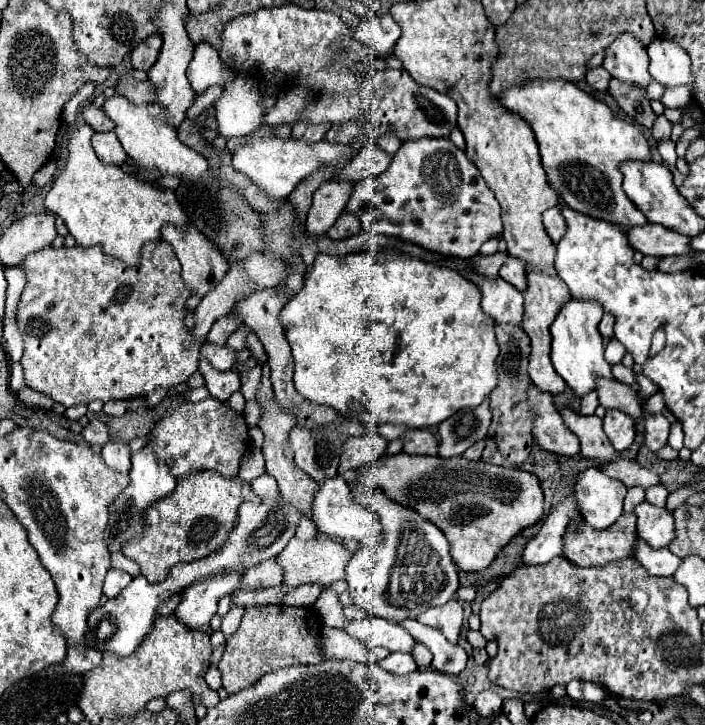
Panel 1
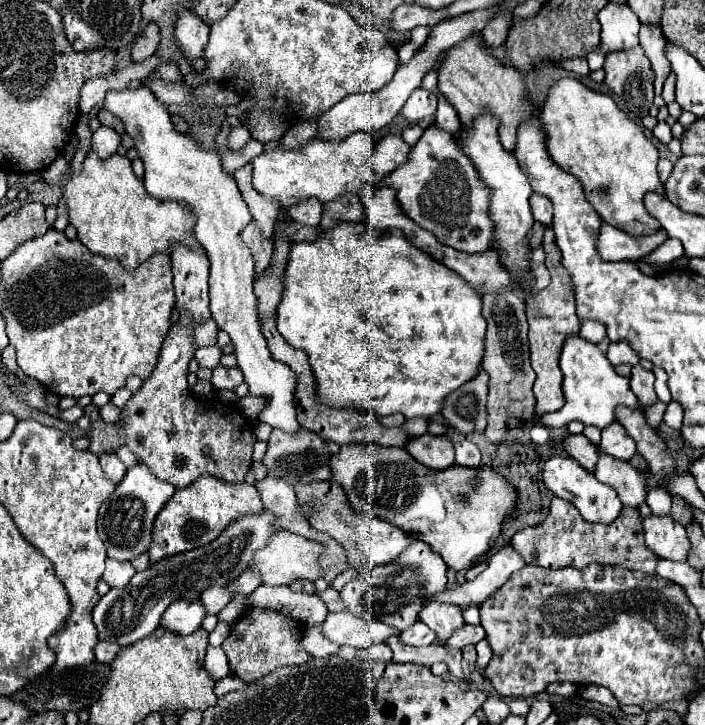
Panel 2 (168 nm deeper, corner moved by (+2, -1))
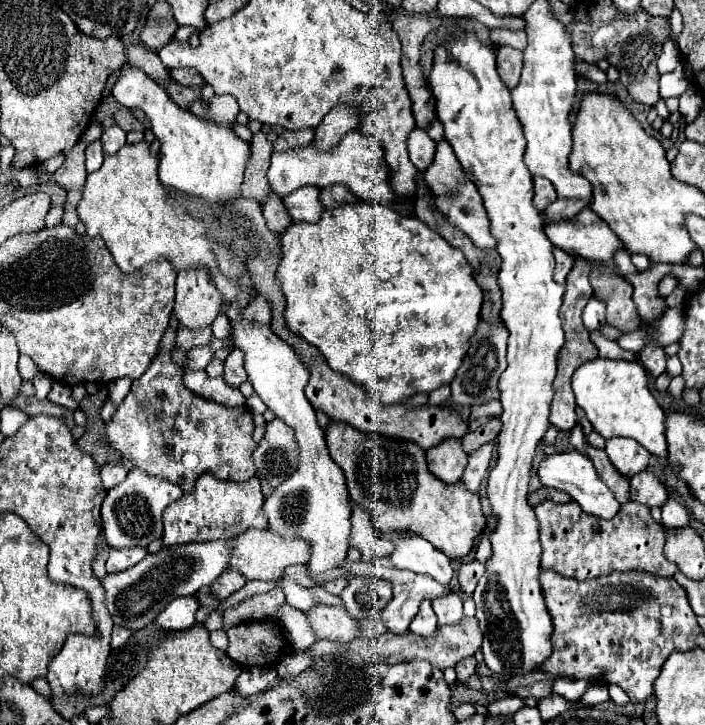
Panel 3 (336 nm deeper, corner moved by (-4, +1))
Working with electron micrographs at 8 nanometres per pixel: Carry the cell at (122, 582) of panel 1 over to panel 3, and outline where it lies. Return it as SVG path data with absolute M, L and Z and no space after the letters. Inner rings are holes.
M109 548L109 558L107 558L107 572L115 574L115 572L123 572L133 568L137 562L141 562L145 558L147 550L137 548L125 548L125 550L113 550Z

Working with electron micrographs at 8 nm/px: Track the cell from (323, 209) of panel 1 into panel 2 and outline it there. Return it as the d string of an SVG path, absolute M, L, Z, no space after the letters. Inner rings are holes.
M307 198L295 206L291 206L287 210L289 218L303 224L303 226L319 226L319 220L321 220L321 208L323 204L315 198Z

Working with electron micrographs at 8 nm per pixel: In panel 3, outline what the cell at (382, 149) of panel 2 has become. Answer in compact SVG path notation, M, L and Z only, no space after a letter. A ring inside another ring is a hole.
M413 128L413 132L407 136L407 148L409 148L409 160L415 164L419 172L423 172L433 162L435 142L427 136L425 130Z

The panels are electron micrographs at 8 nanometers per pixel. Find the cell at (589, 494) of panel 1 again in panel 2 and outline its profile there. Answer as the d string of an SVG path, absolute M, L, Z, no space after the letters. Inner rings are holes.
M551 456L549 460L545 460L541 466L541 480L543 480L545 488L549 488L555 496L571 502L581 512L581 516L589 522L611 524L623 508L617 492L611 486L599 482L577 460L571 460L569 456Z

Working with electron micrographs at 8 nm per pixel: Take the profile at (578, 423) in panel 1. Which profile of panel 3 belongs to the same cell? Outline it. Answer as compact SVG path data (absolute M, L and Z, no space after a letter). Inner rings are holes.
M643 470L643 472L637 472L629 478L629 492L631 492L631 500L633 502L639 502L643 506L661 506L665 504L669 492L665 490L663 482L649 470Z

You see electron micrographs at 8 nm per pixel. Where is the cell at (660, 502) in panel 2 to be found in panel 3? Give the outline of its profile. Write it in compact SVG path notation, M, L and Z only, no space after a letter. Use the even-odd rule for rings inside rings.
M667 498L661 512L663 512L663 526L665 528L679 528L679 526L689 524L687 508L683 504L679 504L677 500L673 500L673 498Z

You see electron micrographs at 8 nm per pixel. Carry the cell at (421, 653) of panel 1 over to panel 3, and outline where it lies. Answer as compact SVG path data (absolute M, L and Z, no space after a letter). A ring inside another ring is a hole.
M423 602L423 604L421 604L421 610L419 610L419 614L413 618L409 630L411 630L413 634L421 636L421 638L429 638L431 634L435 634L435 630L437 630L437 616L433 614L429 602Z

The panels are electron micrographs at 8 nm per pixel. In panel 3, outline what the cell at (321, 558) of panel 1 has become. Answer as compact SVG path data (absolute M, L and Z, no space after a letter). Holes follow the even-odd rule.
M251 528L243 532L241 536L233 538L233 544L235 548L231 552L229 568L241 572L247 580L279 580L285 568L295 566L295 564L307 564L309 554L311 554L311 546L303 538L283 538L269 528L265 530Z

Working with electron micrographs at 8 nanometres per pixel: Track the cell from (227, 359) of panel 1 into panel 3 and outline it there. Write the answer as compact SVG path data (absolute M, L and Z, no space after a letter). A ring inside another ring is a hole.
M197 346L197 348L189 350L189 354L187 354L187 368L203 370L211 362L213 354L215 354L215 350L209 348L209 346Z

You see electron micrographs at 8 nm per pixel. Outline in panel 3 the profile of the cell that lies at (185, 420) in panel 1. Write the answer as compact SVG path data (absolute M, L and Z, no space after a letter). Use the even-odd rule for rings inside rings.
M159 352L155 362L151 362L147 374L143 374L143 378L139 380L133 380L131 392L119 404L111 422L105 424L105 434L111 446L117 446L117 450L129 460L133 460L133 464L141 468L143 472L175 482L183 488L183 492L189 492L201 474L213 474L221 480L253 478L255 464L251 456L257 444L253 442L255 426L253 426L251 412L245 406L229 408L229 406L223 406L223 404L217 404L213 400L193 394L183 384L183 374L185 374L183 368L177 362L173 362L171 352Z

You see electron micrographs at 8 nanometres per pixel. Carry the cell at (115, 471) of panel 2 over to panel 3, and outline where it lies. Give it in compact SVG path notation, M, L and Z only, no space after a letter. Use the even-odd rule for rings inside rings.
M121 462L105 464L105 466L101 468L101 482L103 482L103 486L109 490L109 488L121 484L121 482L127 478L127 474L129 474L129 470L127 470Z

